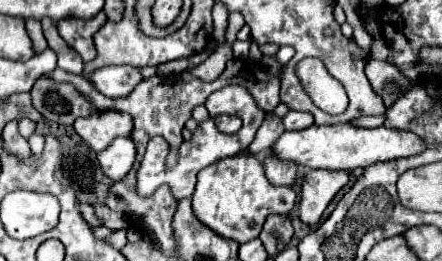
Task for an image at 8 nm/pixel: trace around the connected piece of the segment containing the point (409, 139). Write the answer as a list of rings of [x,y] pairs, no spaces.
[[[350,124],[336,126],[310,126],[298,132],[284,132],[270,150],[270,156],[284,162],[296,162],[298,166],[310,168],[328,168],[328,170],[354,170],[366,168],[374,162],[394,160],[400,156],[412,156],[424,150],[424,142],[412,132],[400,132],[390,128],[356,128]]]

